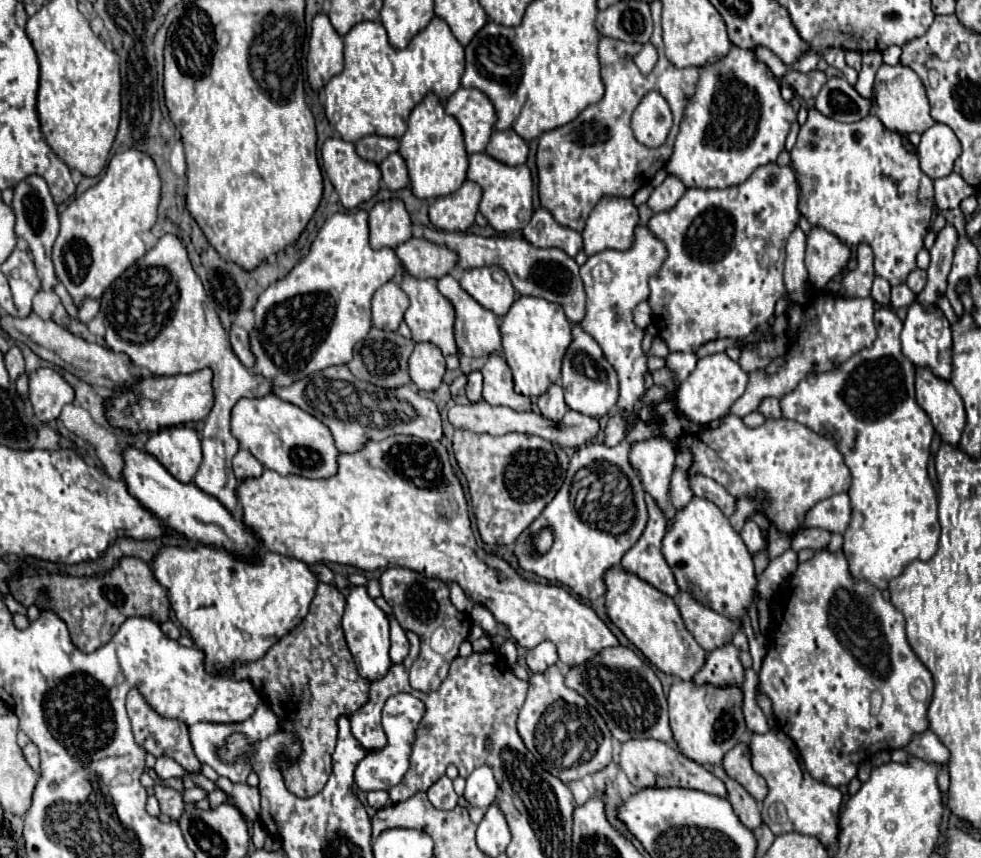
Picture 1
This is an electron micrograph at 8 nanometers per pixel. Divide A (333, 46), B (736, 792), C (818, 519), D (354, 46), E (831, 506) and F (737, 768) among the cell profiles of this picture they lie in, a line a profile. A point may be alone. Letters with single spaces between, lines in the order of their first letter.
A
B
C E
D
F

